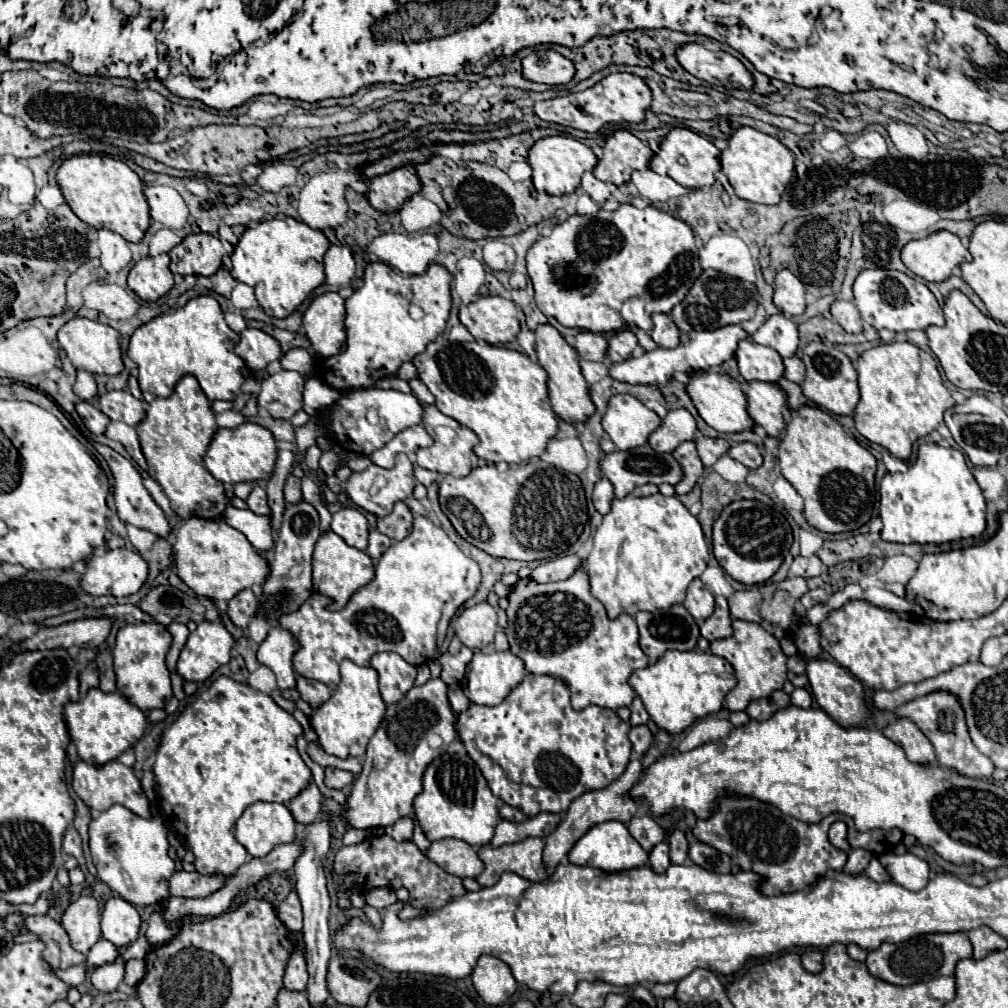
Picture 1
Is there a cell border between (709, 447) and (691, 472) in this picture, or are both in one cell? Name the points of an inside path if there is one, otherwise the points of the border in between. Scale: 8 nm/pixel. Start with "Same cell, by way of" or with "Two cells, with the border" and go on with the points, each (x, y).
Two cells, with the border (694, 441), (696, 444), (696, 451), (698, 452), (699, 458), (701, 459), (701, 462), (704, 464), (704, 467)

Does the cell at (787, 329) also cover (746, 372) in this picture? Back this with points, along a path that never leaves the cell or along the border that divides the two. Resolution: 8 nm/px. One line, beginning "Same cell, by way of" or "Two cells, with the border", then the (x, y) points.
Two cells, with the border (750, 339), (753, 339), (757, 344), (762, 344), (763, 346), (773, 348), (773, 350), (776, 350), (784, 359)

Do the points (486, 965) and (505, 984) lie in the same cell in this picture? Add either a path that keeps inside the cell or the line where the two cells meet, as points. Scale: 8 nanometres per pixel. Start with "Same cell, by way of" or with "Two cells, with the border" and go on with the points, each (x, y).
Same cell, by way of (499, 984)

